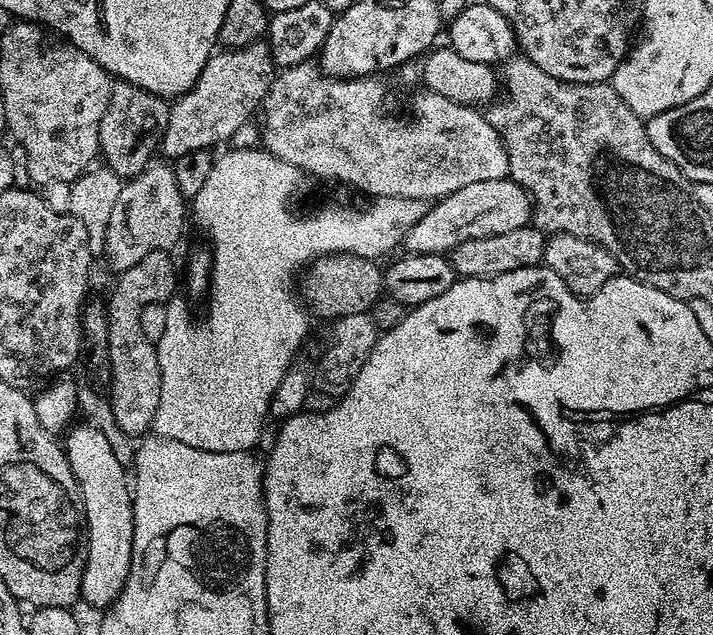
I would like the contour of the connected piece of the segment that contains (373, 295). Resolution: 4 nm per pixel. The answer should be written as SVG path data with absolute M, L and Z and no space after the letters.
M352 253L325 256L309 264L302 276L303 303L310 309L313 317L321 316L322 319L328 320L327 322L335 322L341 316L350 314L371 313L372 307L379 302L380 296L384 295L384 274L381 265L375 259L358 257Z

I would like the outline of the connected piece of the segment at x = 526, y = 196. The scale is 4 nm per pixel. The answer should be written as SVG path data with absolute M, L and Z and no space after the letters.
M505 178L490 182L470 182L470 186L462 186L462 190L454 190L449 196L441 196L435 201L425 217L405 234L402 244L412 254L448 254L466 240L527 228L533 216L531 195L515 180Z

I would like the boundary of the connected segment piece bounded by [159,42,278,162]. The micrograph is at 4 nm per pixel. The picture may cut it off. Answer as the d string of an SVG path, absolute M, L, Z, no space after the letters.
M267 43L217 51L198 74L192 89L175 97L169 107L168 128L160 140L159 151L174 162L182 154L212 150L215 144L230 139L255 112L257 115L277 72Z

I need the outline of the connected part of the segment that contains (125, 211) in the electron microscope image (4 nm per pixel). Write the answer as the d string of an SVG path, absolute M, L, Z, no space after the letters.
M153 163L123 185L102 239L104 256L113 273L124 272L134 266L134 262L142 262L142 258L151 252L172 250L184 232L186 198L182 190L178 190L175 171L164 164Z

